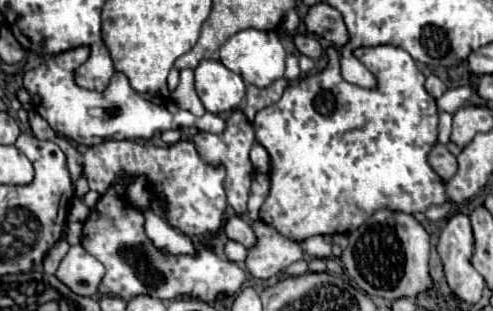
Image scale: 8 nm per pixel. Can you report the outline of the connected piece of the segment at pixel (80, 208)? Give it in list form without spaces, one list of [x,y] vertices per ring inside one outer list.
[[[75,196],[69,210],[69,222],[85,222],[85,218],[87,218],[87,206]]]

